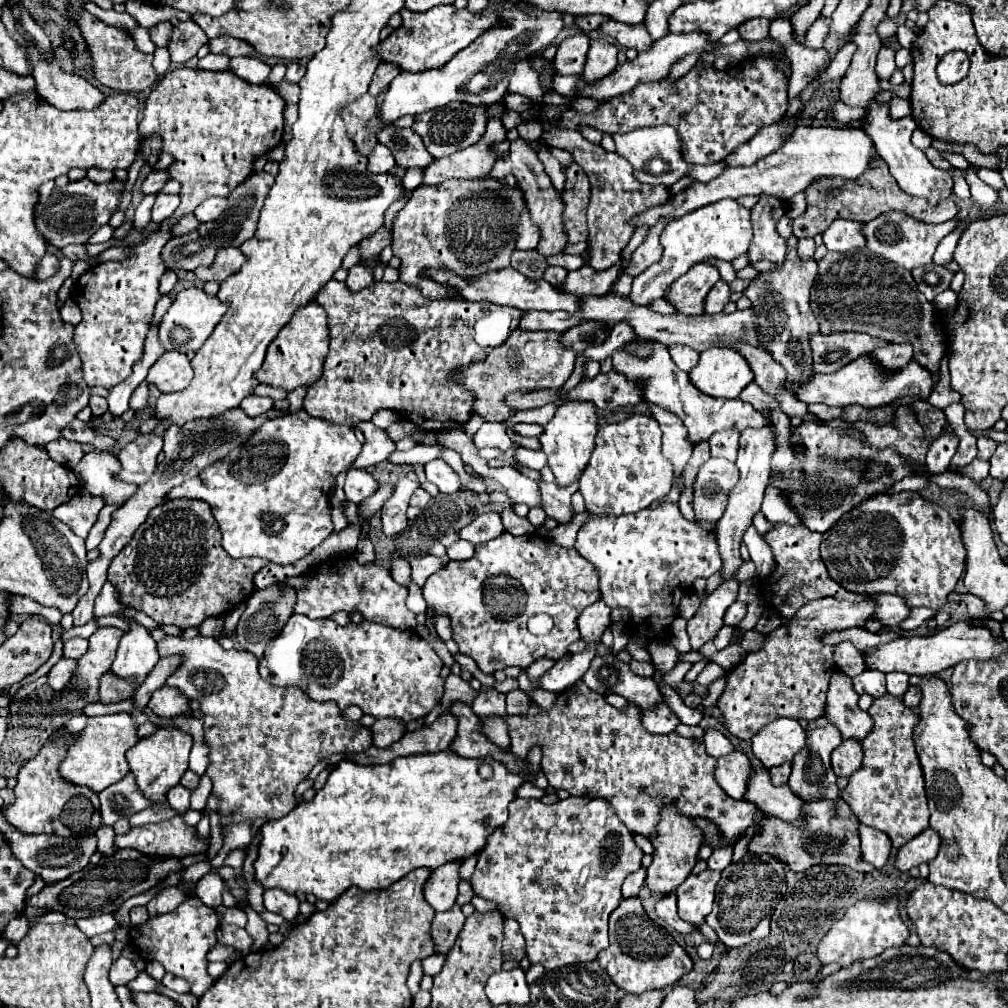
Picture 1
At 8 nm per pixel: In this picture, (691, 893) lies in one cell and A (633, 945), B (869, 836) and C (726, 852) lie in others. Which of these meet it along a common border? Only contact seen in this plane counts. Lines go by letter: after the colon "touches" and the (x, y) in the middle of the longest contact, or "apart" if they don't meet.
A: apart
B: apart
C: touches (714, 869)

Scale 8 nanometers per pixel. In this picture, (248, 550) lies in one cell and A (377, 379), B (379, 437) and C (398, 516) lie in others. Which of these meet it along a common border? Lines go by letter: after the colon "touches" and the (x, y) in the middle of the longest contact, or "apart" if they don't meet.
A: touches (327, 420)
B: touches (357, 455)
C: apart

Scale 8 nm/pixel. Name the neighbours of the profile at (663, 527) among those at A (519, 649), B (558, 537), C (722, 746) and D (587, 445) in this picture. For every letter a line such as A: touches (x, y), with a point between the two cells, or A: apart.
A: touches (593, 566)
B: touches (579, 529)
C: apart
D: apart

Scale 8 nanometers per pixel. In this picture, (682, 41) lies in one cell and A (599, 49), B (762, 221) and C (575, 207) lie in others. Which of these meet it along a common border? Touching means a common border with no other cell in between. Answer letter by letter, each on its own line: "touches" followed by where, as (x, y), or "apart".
A: touches (601, 79)
B: apart
C: apart

